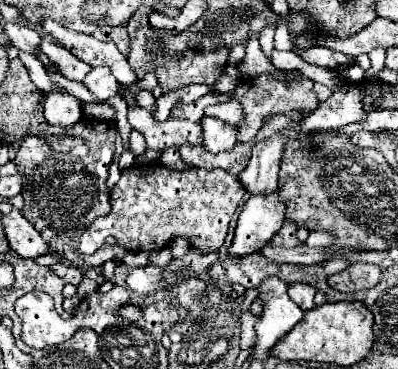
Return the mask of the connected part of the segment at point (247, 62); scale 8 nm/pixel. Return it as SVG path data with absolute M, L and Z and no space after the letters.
M257 34L255 36L249 36L249 44L247 44L247 50L245 50L245 58L243 62L239 64L239 72L243 78L251 78L251 76L257 76L257 74L265 74L269 72L276 80L284 80L288 75L296 74L296 70L287 71L276 68L271 64L271 60L261 52L261 46L259 46L259 40L257 40Z

